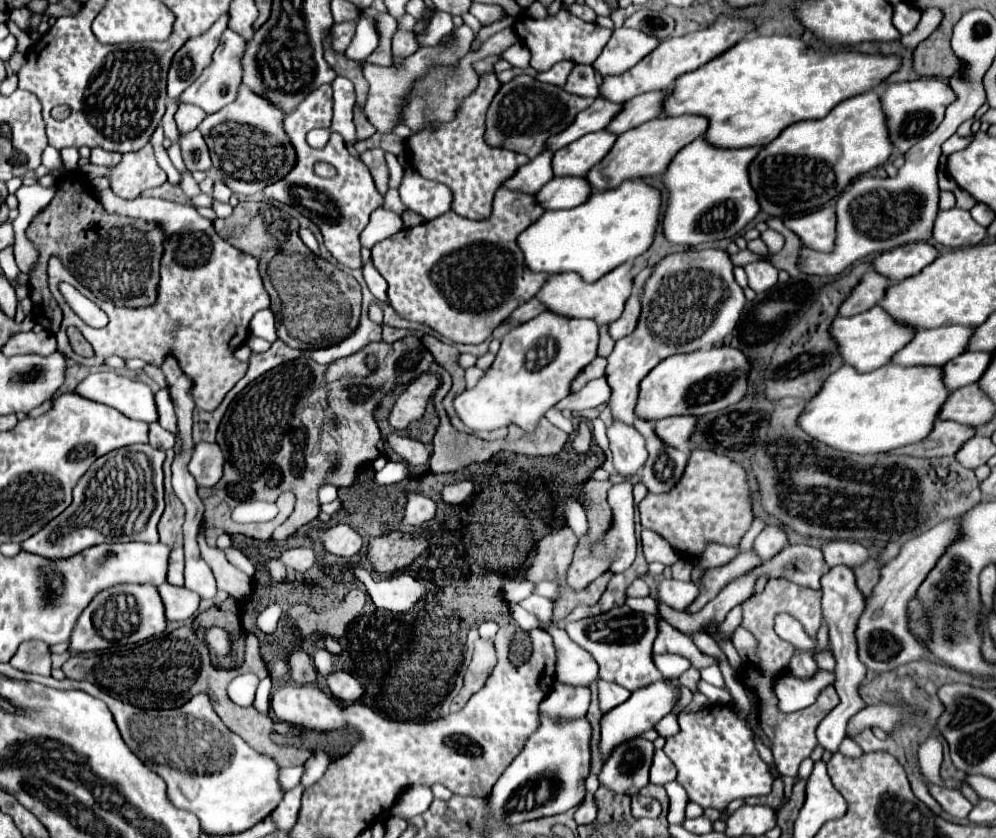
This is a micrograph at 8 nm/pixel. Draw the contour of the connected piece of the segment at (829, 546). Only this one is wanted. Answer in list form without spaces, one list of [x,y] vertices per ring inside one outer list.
[[[830,540],[830,542],[824,542],[820,550],[824,554],[824,562],[830,568],[836,564],[846,564],[854,568],[860,562],[866,562],[866,556],[868,556],[868,550],[862,544],[852,540]]]

